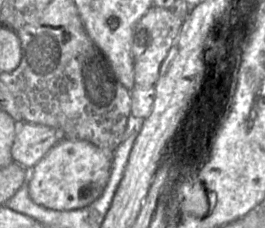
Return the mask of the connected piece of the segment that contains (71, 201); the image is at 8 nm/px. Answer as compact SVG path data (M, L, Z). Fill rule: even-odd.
M60 140L30 170L27 183L31 200L52 210L88 206L101 196L108 183L113 153L83 140Z

